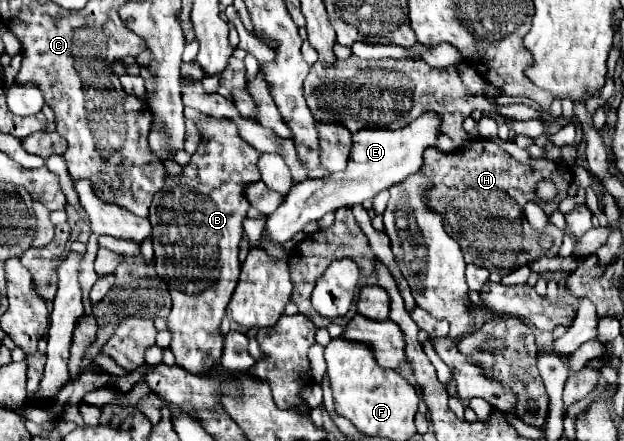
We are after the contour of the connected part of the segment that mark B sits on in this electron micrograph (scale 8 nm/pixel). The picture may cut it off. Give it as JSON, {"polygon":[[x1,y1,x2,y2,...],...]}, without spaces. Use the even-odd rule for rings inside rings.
{"polygon":[[207,117,205,121,197,123,197,129,199,133,203,133,201,147,197,147,197,151,191,155,191,161,183,165,181,175,167,175,165,187,159,191,159,195,153,197,149,209,149,221,153,225,155,269,157,275,163,277,163,281,169,285,169,293,173,299,173,309,167,319,167,325,173,331,173,341,169,349,173,351,177,365,193,375,209,373,209,369,219,367,219,359,223,353,223,337,219,333,219,323,235,291,241,267,237,251,243,237,245,205,249,205,245,189,247,185,261,179,261,173,257,169,259,153,251,145,245,145,233,121]]}

